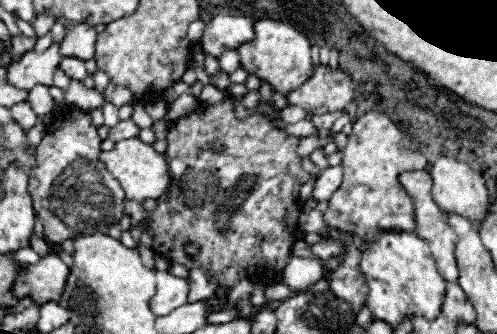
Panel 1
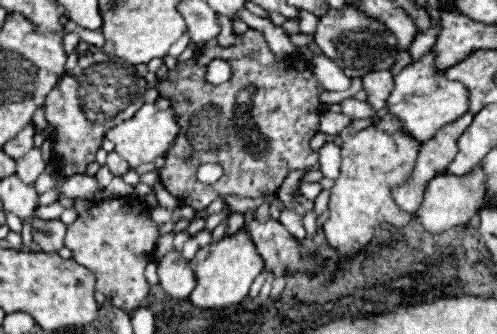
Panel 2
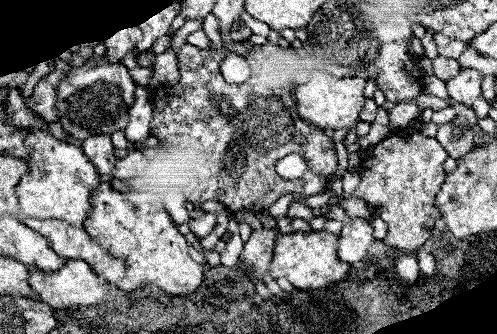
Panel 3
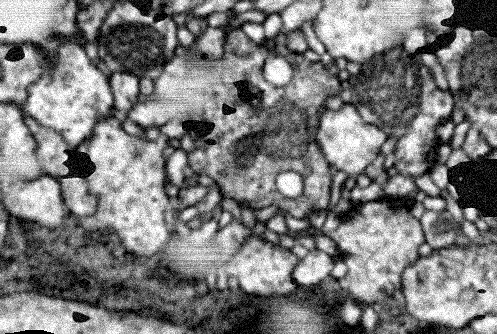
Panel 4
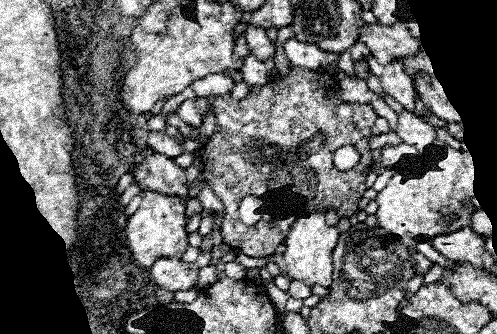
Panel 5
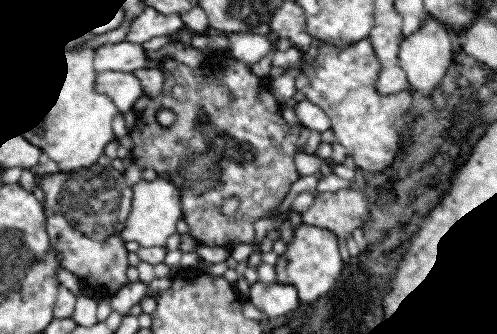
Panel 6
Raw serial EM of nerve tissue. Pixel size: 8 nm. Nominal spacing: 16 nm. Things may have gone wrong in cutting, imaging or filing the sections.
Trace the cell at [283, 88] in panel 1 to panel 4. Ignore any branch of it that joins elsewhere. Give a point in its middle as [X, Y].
[265, 268]

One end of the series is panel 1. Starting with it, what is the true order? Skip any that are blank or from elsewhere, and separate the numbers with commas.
1, 6, 2, 5, 3, 4

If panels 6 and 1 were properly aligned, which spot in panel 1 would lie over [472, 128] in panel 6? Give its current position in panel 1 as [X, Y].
[466, 114]

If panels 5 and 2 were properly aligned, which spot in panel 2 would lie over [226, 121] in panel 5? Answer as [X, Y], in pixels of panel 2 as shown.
[294, 160]

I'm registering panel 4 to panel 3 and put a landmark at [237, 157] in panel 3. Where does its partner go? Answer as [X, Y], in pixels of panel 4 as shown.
[249, 149]

